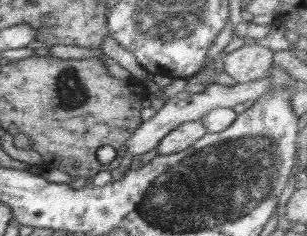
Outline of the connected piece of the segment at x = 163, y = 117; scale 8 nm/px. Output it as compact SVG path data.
M267 76L250 83L237 83L233 87L215 83L204 87L204 89L200 93L183 90L175 97L168 98L164 101L162 108L156 111L156 114L151 119L142 122L133 134L131 134L131 137L126 143L127 152L131 153L134 157L138 157L147 151L151 151L151 149L155 149L161 139L178 125L181 125L181 123L199 121L203 119L205 114L217 108L233 108L235 105L239 105L239 103L245 103L245 101L255 102L263 93L269 93L272 90L272 80Z

